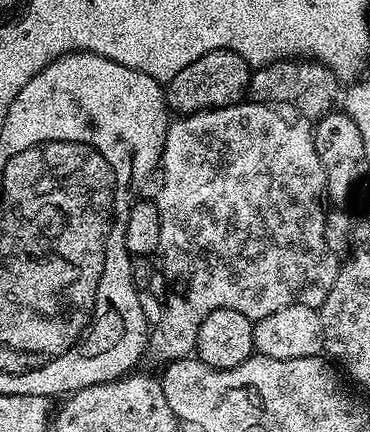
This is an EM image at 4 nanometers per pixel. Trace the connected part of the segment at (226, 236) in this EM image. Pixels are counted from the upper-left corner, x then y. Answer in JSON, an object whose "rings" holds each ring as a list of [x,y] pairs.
{"rings":[[[249,99],[239,104],[222,105],[220,108],[206,108],[188,115],[177,115],[168,125],[166,142],[162,153],[162,172],[164,185],[154,201],[161,216],[161,244],[159,251],[164,254],[164,264],[172,279],[172,293],[168,296],[168,309],[164,321],[150,332],[154,341],[154,352],[169,356],[172,360],[183,361],[196,350],[196,339],[202,322],[219,308],[233,308],[238,314],[246,314],[254,322],[278,314],[288,308],[288,300],[296,296],[296,113],[297,108],[286,102],[265,102]]]}

